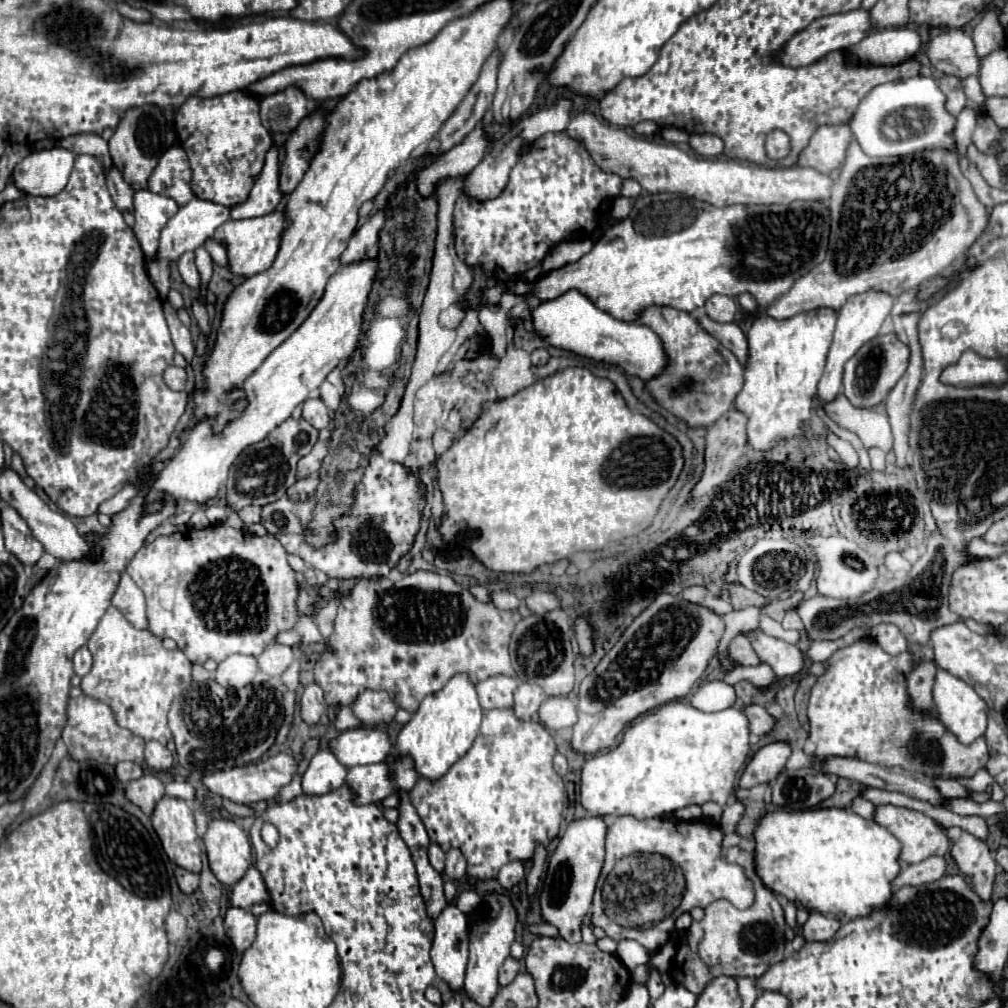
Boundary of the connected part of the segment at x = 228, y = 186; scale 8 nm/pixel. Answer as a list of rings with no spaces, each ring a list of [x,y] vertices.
[[[231,91],[229,95],[217,95],[211,99],[189,97],[179,107],[175,125],[189,157],[191,189],[195,197],[225,207],[245,203],[265,165],[265,153],[275,145],[271,133],[261,125],[259,101],[243,91]]]

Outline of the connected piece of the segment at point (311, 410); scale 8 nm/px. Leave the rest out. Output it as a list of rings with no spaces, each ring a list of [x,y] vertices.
[[[307,399],[303,403],[303,419],[309,421],[315,429],[325,429],[331,423],[329,409],[321,399]]]

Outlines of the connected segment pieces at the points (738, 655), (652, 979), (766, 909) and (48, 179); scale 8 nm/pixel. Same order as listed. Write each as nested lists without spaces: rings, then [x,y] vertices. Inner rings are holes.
[[[737,635],[735,639],[731,639],[731,643],[727,647],[727,653],[739,665],[759,665],[759,657],[753,651],[747,635]]]
[[[651,971],[649,973],[649,981],[647,981],[647,989],[649,989],[649,995],[651,995],[651,1001],[659,999],[663,995],[663,983],[661,983],[661,973],[659,971]]]
[[[731,847],[725,853],[729,863],[737,863],[749,871],[749,879],[755,883],[757,899],[753,907],[741,911],[733,907],[725,899],[713,901],[705,909],[705,917],[691,925],[687,933],[687,947],[681,953],[679,965],[681,965],[681,983],[693,993],[701,993],[715,977],[719,975],[731,975],[731,977],[761,977],[771,965],[783,961],[783,949],[785,949],[785,917],[783,907],[775,899],[773,891],[767,889],[757,871],[755,871],[755,855],[751,851],[743,851],[739,847]]]
[[[63,147],[27,155],[13,171],[13,183],[27,195],[51,197],[65,189],[75,155]]]

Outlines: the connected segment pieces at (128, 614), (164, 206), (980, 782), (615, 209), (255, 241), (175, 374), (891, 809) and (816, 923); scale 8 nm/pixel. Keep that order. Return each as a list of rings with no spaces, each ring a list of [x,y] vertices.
[[[123,573],[119,581],[119,589],[113,595],[111,603],[125,615],[125,619],[137,627],[137,629],[147,629],[149,621],[145,615],[145,597],[143,591],[133,583],[133,579]]]
[[[137,189],[133,193],[133,231],[147,257],[153,257],[159,243],[159,233],[165,223],[177,213],[179,205],[165,195],[151,193],[149,189]]]
[[[981,769],[974,777],[955,777],[961,785],[965,785],[968,789],[975,790],[977,792],[984,792],[989,785],[992,785],[993,778],[989,775],[986,769]]]
[[[615,197],[611,203],[609,215],[611,215],[611,219],[625,219],[629,215],[629,211],[631,211],[631,201],[625,197]]]
[[[273,211],[269,215],[253,217],[253,219],[239,219],[239,221],[229,219],[221,227],[217,227],[213,239],[227,249],[231,273],[241,275],[241,277],[251,277],[251,275],[261,273],[271,267],[271,263],[275,261],[275,255],[279,251],[281,233],[285,227],[287,227],[285,215],[281,211]]]
[[[175,365],[167,367],[167,369],[165,369],[163,379],[165,379],[165,383],[167,383],[167,387],[169,387],[169,389],[173,389],[173,391],[185,391],[187,373],[185,373],[185,369],[183,369],[183,367],[175,367]]]
[[[881,805],[881,807],[877,807],[875,821],[881,827],[889,829],[901,841],[901,861],[903,863],[921,863],[923,859],[927,859],[931,855],[945,855],[951,849],[947,829],[943,825],[939,825],[937,821],[933,821],[931,817],[919,813],[919,811],[895,807],[895,805]]]
[[[811,913],[807,923],[801,927],[805,941],[829,941],[837,933],[841,923],[833,917],[825,917],[821,913]]]

